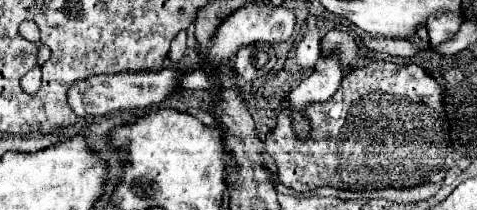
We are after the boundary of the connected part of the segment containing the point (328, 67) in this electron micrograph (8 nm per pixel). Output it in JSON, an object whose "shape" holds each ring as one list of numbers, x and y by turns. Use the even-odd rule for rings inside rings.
{"shape":[[332,56,332,60,320,58,318,68,298,88,294,88,286,100,282,100,282,108,290,108,290,118,294,120,294,130,300,138,308,138,310,134,310,122,302,116,304,108,314,102,328,100,338,90,342,80,342,68,338,64,338,56]]}

